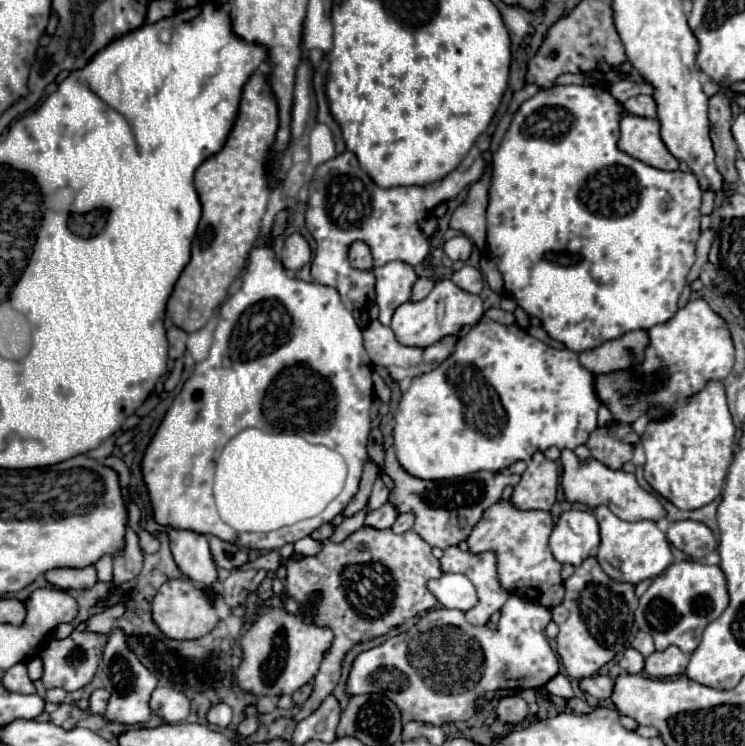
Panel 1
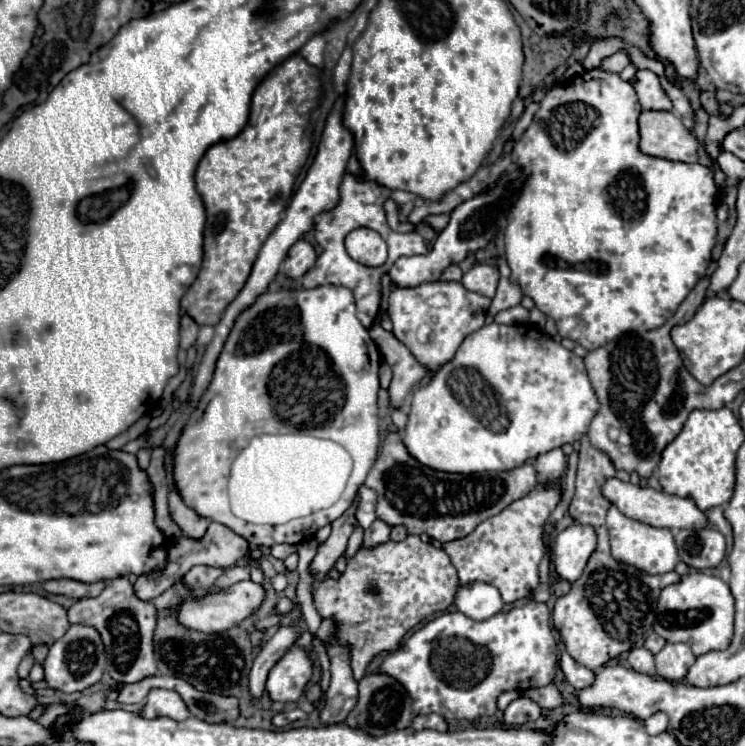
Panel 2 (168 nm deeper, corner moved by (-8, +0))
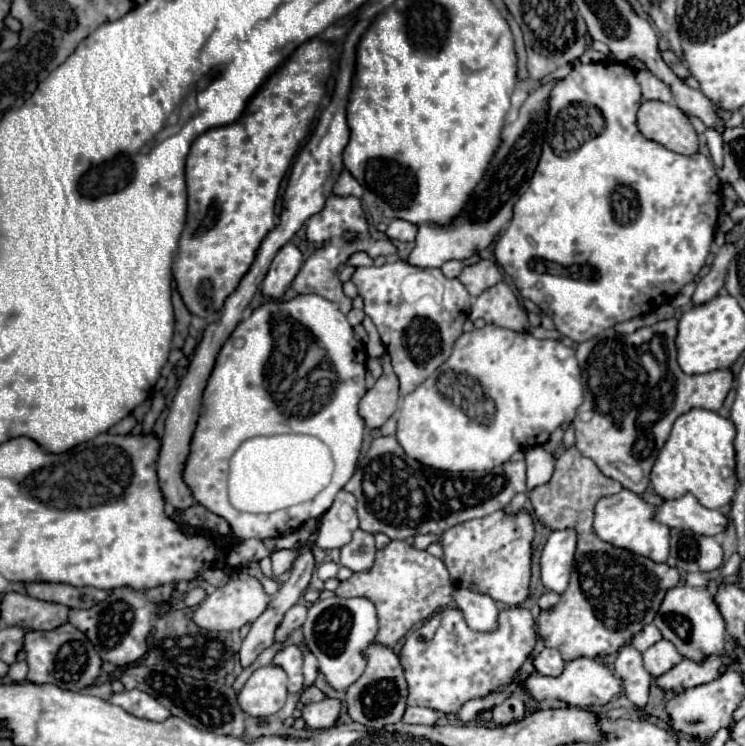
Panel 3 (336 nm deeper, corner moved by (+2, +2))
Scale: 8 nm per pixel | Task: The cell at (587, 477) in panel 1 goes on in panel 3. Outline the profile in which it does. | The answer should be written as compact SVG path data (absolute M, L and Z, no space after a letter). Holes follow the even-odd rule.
M685 494L675 500L663 500L655 508L653 518L669 528L691 530L703 536L721 534L727 526L727 518L719 510L703 508L693 494Z

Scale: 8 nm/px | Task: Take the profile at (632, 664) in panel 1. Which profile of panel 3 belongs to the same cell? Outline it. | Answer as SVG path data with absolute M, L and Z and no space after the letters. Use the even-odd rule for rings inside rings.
M623 646L615 660L615 674L625 684L625 696L639 708L647 706L647 692L651 676L643 668L643 656L633 646Z

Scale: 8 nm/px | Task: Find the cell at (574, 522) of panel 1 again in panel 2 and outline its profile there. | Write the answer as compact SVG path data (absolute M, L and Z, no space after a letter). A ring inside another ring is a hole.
M571 524L569 528L565 528L555 538L553 546L553 564L557 576L573 584L581 576L589 556L595 550L595 544L597 534L593 526Z

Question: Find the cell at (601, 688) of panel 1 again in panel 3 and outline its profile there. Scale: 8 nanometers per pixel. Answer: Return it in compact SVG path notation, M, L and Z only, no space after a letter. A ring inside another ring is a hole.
M545 648L537 658L535 658L535 668L539 670L539 674L543 676L561 676L563 668L565 668L565 660L561 658L561 654L553 648Z

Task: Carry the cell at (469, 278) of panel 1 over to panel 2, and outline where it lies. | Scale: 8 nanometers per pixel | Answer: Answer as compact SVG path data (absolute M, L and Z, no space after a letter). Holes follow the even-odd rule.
M475 264L469 272L463 274L463 280L461 280L461 284L467 290L483 294L487 298L495 296L497 282L499 282L499 270L497 266L489 266L489 264Z

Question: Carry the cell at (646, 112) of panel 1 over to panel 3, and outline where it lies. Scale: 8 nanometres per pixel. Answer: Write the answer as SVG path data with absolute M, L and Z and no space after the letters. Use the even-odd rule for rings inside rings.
M637 72L637 82L641 86L641 96L643 100L661 100L661 102L671 102L671 90L667 84L657 80L651 72Z

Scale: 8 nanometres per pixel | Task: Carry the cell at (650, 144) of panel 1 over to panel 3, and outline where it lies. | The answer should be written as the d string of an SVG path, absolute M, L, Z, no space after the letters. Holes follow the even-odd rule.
M643 102L637 112L637 128L647 138L677 154L695 154L699 148L699 136L689 124L687 116L673 104Z

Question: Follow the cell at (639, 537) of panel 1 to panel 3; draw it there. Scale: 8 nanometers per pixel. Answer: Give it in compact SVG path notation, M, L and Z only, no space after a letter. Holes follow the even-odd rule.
M621 490L619 494L601 498L595 506L593 528L595 528L595 534L601 540L605 540L605 542L609 542L617 548L637 552L639 556L645 556L645 558L649 558L657 564L667 562L667 556L669 556L669 528L653 520L653 504L647 504L635 492Z

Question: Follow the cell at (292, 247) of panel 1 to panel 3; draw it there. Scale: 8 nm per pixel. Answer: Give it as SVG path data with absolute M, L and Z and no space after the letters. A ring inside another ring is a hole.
M293 242L285 244L273 258L271 268L263 280L263 286L261 286L263 294L269 298L279 298L289 288L289 284L293 282L301 266L303 266L303 256L299 248Z

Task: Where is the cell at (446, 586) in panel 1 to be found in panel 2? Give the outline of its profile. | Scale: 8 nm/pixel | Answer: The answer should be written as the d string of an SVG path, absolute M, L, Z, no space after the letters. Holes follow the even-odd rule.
M473 582L471 586L459 588L455 606L471 620L481 622L499 614L503 610L503 600L499 590L495 590L493 586L487 586L485 582Z

